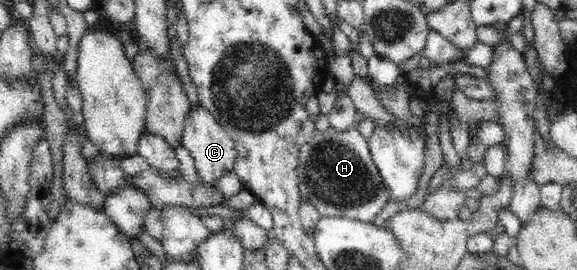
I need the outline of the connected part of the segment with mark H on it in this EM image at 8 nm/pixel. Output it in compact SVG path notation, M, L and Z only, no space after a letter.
M358 124L346 131L336 131L332 127L324 133L315 130L300 150L297 169L301 198L316 207L321 216L372 223L382 207L392 201L390 189L382 181L372 160L369 142L361 136Z

